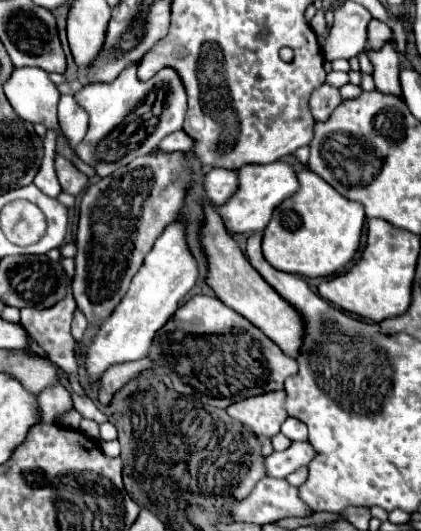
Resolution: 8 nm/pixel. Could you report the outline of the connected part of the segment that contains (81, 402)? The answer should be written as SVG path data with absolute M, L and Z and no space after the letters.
M62 378L62 384L72 394L74 408L82 415L82 417L94 420L98 424L108 421L107 416L96 406L96 404L87 396L78 396L72 392L70 383L66 378Z

